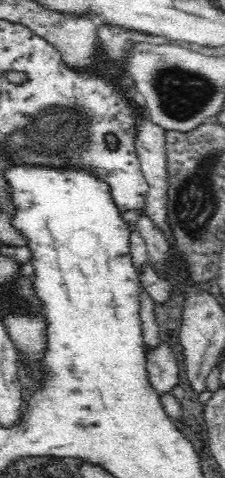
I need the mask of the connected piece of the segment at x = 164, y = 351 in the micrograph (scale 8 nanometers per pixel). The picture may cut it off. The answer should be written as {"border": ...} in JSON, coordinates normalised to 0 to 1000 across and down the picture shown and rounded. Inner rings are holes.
{"border":[[[711,720],[653,738],[653,791],[693,826],[756,822],[791,805],[791,759],[747,720]]]}

